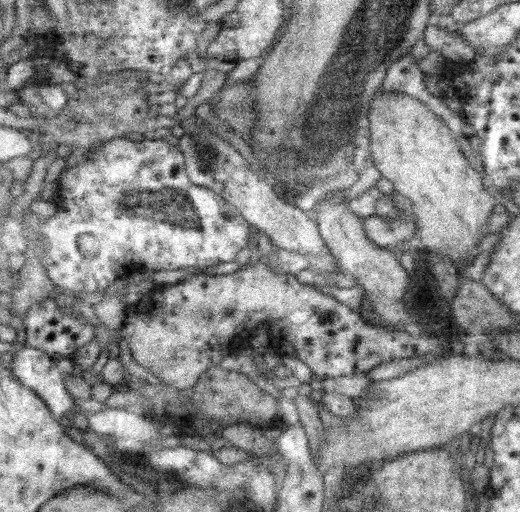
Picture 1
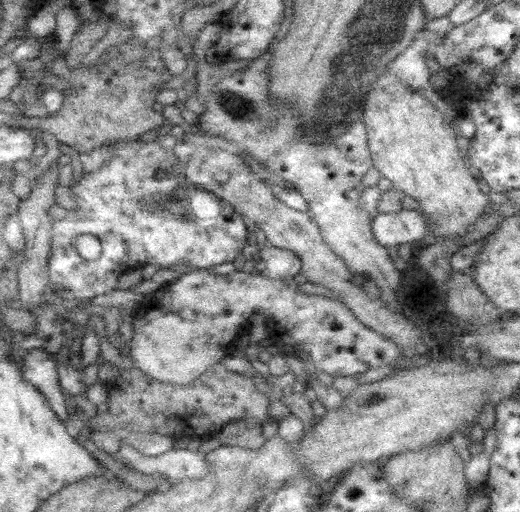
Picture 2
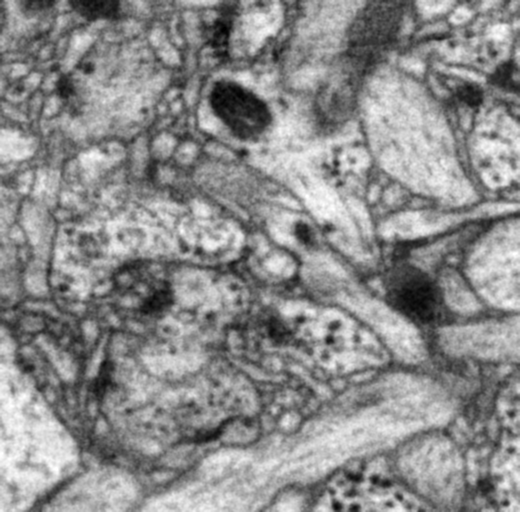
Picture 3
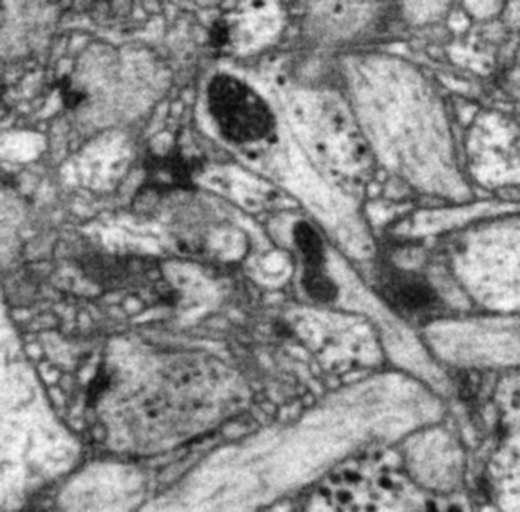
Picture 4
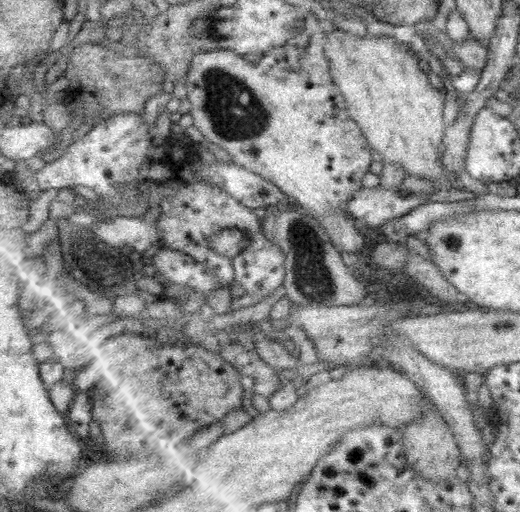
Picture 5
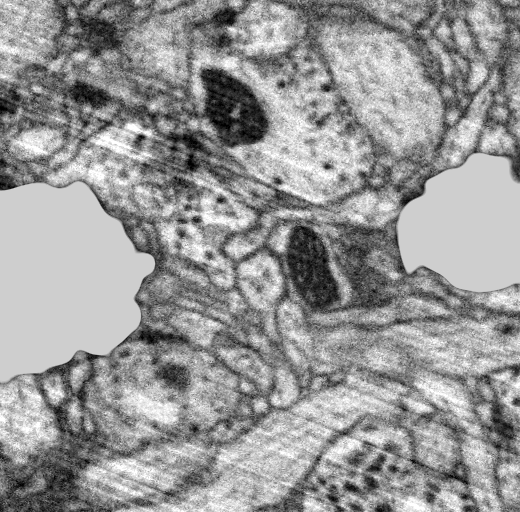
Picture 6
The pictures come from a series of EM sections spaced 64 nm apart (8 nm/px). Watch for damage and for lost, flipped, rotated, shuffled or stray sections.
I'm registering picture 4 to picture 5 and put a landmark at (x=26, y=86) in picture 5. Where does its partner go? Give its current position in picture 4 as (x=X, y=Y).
(x=30, y=90)

